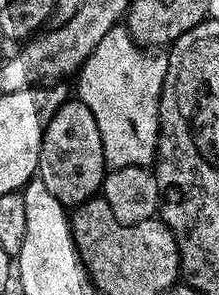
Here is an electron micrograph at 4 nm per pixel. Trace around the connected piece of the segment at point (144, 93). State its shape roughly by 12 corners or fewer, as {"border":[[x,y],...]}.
{"border":[[113,25],[77,74],[110,169],[149,166],[167,54]]}

